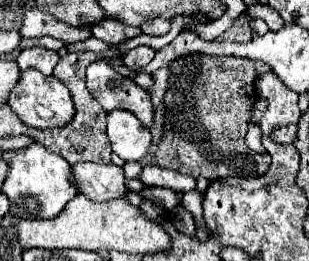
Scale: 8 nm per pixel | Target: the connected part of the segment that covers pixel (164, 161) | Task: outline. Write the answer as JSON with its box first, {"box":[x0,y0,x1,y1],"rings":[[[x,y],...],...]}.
{"box":[154,53,272,181],"rings":[[[190,53],[174,59],[168,69],[170,79],[164,93],[164,135],[154,155],[154,165],[194,179],[206,177],[210,181],[230,175],[264,175],[270,167],[270,155],[250,151],[244,143],[244,135],[248,131],[250,111],[258,101],[254,83],[260,75],[272,71],[272,67],[234,55],[214,57]]]}

